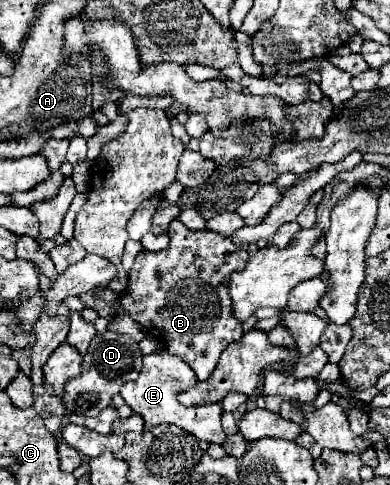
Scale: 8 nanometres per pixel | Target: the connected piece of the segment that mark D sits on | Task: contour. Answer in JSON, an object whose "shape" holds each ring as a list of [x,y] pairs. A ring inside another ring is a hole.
{"shape":[[[106,331],[102,335],[96,335],[92,339],[92,345],[82,361],[82,373],[80,377],[68,381],[64,403],[68,413],[80,413],[80,415],[96,415],[100,409],[108,407],[112,397],[120,393],[122,385],[128,381],[134,381],[142,369],[142,351],[138,345],[128,337],[120,333]]]}

